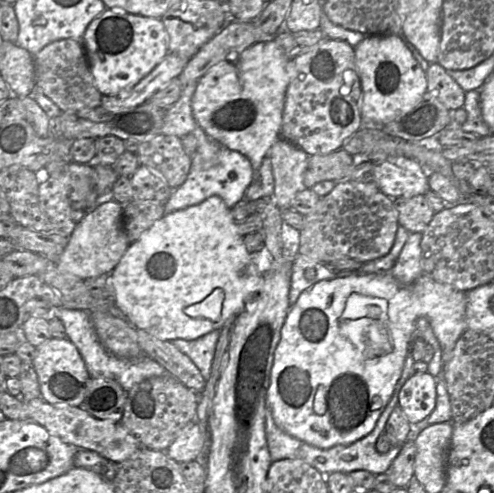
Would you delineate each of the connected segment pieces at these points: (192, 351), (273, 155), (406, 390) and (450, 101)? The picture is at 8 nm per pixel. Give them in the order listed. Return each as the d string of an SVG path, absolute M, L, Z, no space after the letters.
M213 330L195 340L175 339L173 345L188 356L199 369L204 380L211 374L216 345L220 337L220 330Z
M280 136L268 156L274 176L273 199L280 211L291 209L296 194L305 189L303 181L309 155Z
M429 372L411 375L402 386L398 405L409 423L427 418L436 406L436 377Z
M438 62L430 63L426 76L428 91L448 110L457 110L464 107L466 92Z

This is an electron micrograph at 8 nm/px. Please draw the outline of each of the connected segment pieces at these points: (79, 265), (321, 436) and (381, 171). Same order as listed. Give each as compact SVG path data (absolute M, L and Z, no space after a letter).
M112 199L89 211L69 237L62 255L56 261L58 270L77 276L83 281L109 275L130 245L123 227L123 208L124 205Z
M367 273L322 280L308 290L303 291L295 304L289 309L281 329L279 343L274 352L270 384L266 396L266 408L270 409L276 425L292 437L321 449L329 449L337 445L349 445L368 435L374 429L377 420L393 395L403 370L408 344L415 331L416 321L419 318L428 320L440 343L442 371L439 372L438 376L444 379L444 364L450 360L451 352L457 340L467 330L466 292L457 290L451 285L437 282L427 274L423 274L415 282L405 285L397 281L390 273Z
M390 156L373 163L377 187L392 199L424 195L430 190L428 171L415 160Z

